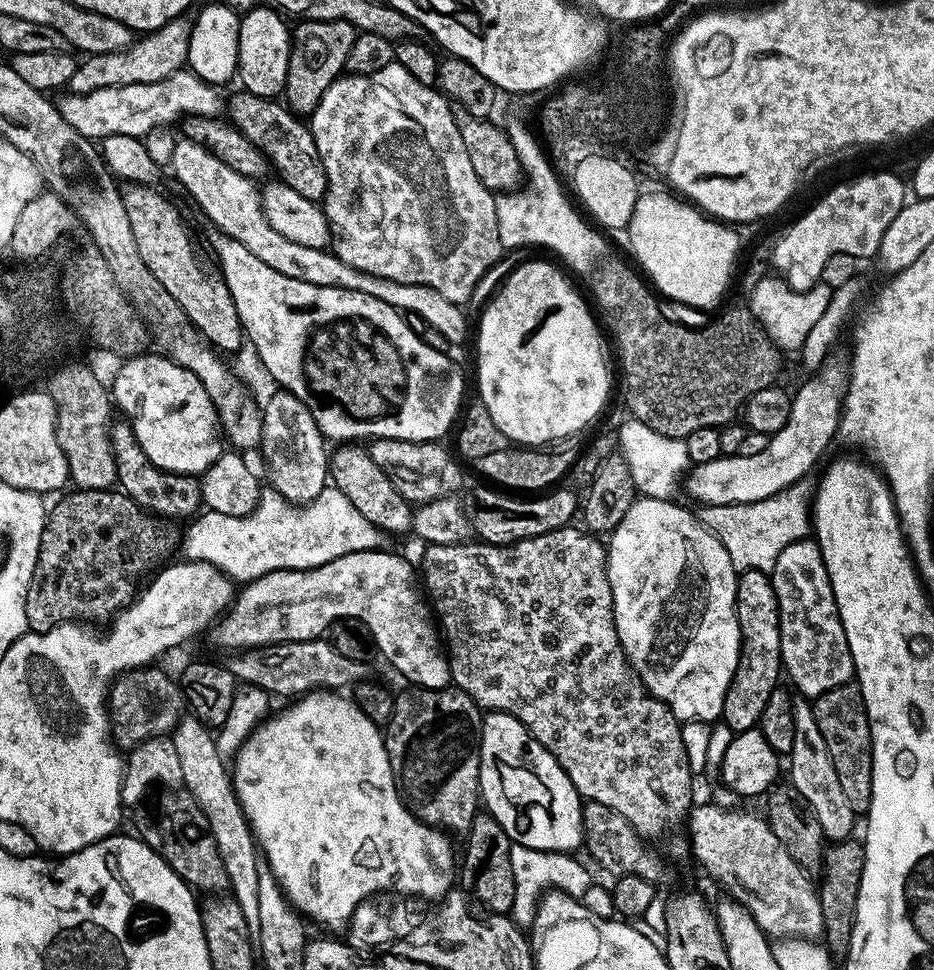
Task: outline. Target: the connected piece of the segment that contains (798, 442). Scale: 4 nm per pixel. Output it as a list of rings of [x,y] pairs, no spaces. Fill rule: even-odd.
[[[823,365],[792,397],[790,418],[782,430],[770,436],[766,450],[749,457],[725,456],[705,464],[697,464],[687,473],[688,492],[697,500],[697,505],[753,504],[762,502],[783,488],[799,483],[804,475],[820,460],[828,448],[832,436],[837,435],[840,426],[840,409],[844,406],[844,391],[848,388],[848,373],[845,365]]]

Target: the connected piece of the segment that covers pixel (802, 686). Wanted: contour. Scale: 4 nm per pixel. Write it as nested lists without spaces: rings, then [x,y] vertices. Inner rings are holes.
[[[815,539],[787,544],[778,554],[770,575],[780,611],[780,663],[787,679],[792,679],[791,687],[801,697],[815,698],[826,690],[834,690],[834,686],[849,683],[855,677],[856,667]]]

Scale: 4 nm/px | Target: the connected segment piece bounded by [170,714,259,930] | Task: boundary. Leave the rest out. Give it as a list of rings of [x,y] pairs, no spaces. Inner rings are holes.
[[[188,714],[176,725],[170,738],[174,742],[174,750],[178,750],[183,787],[194,798],[194,802],[202,806],[202,814],[206,814],[206,822],[210,822],[214,842],[218,842],[218,854],[222,854],[222,862],[226,866],[231,895],[238,902],[238,906],[242,906],[242,918],[246,918],[246,926],[256,930],[259,926],[258,873],[255,862],[258,845],[240,800],[236,797],[229,767],[218,756],[216,737],[207,724]]]

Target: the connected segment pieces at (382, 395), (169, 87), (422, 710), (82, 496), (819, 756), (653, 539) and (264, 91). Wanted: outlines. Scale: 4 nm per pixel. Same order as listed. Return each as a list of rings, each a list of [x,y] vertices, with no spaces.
[[[217,231],[212,240],[216,247],[216,252],[220,255],[220,264],[224,267],[222,279],[228,292],[234,298],[234,306],[238,310],[240,325],[244,328],[247,343],[252,344],[258,359],[264,363],[264,368],[277,380],[279,387],[285,392],[293,394],[312,409],[312,417],[318,426],[320,433],[324,435],[325,441],[332,442],[368,442],[378,438],[398,438],[399,440],[430,440],[439,441],[440,436],[448,432],[448,427],[455,425],[458,420],[458,413],[461,411],[462,403],[460,399],[464,396],[464,376],[456,369],[456,364],[451,359],[451,355],[434,350],[422,342],[414,330],[410,330],[407,319],[396,309],[390,307],[386,302],[374,298],[370,294],[362,294],[354,290],[345,288],[331,288],[330,286],[314,286],[310,282],[298,282],[298,278],[286,278],[286,274],[278,274],[271,266],[266,266],[266,262],[261,262],[242,246],[242,242],[232,240],[225,232]]]
[[[181,70],[162,78],[162,82],[135,84],[134,86],[106,86],[106,90],[90,92],[69,91],[68,96],[55,101],[57,110],[82,134],[93,142],[102,142],[114,134],[147,137],[147,132],[160,128],[163,124],[183,121],[185,116],[219,117],[225,111],[225,97],[220,97],[221,89],[208,84],[191,70]]]
[[[408,686],[404,693],[396,696],[396,705],[394,714],[390,722],[383,729],[384,745],[386,754],[390,758],[392,773],[396,779],[396,789],[400,792],[400,799],[411,812],[413,812],[423,824],[430,825],[431,828],[438,828],[445,833],[452,832],[467,833],[468,827],[472,825],[473,818],[476,817],[478,805],[481,803],[480,798],[480,730],[482,727],[482,709],[480,705],[475,704],[461,688],[449,686],[447,688],[422,688],[419,686]]]
[[[72,490],[69,496],[63,496],[53,508],[51,505],[44,521],[41,550],[26,593],[29,632],[48,632],[60,624],[73,622],[111,621],[132,603],[138,592],[136,583],[153,571],[152,564],[160,566],[171,561],[181,547],[182,532],[175,523],[145,512],[122,490]]]
[[[796,698],[793,699],[792,705],[794,706],[794,746],[786,760],[786,772],[792,775],[789,776],[790,782],[798,790],[798,794],[802,794],[802,798],[806,798],[806,802],[810,802],[810,810],[814,810],[815,817],[822,825],[825,841],[847,840],[853,835],[852,827],[858,820],[858,813],[850,810],[850,801],[846,799],[846,794],[838,783],[834,762],[830,762],[830,750],[826,750],[826,741],[822,739],[822,734],[818,730],[818,722],[814,722],[814,710],[811,703],[807,699]]]
[[[638,498],[626,510],[626,518],[618,522],[618,526],[607,537],[608,549],[608,577],[610,578],[610,594],[612,595],[612,609],[614,610],[614,622],[618,630],[618,638],[622,650],[626,654],[628,664],[640,676],[644,683],[644,689],[654,698],[658,698],[668,707],[677,720],[687,722],[693,720],[696,724],[708,724],[719,721],[724,714],[726,702],[726,690],[734,678],[734,670],[738,666],[740,657],[740,627],[736,617],[736,577],[738,570],[730,562],[730,554],[726,546],[709,530],[705,524],[700,523],[697,513],[687,512],[679,502],[669,500],[654,500]]]
[[[257,6],[241,15],[238,34],[238,80],[244,83],[241,84],[243,91],[269,98],[279,97],[283,93],[292,49],[292,34],[287,22],[289,23],[275,8],[267,6]]]

